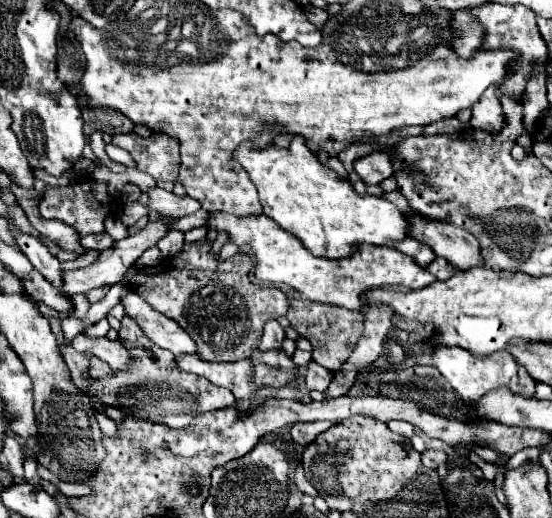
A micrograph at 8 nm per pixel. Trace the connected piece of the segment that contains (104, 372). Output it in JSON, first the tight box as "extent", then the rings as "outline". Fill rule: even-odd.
{"extent":[90,357,112,381],"outline":[[[92,357],[92,361],[90,361],[90,375],[92,375],[92,379],[98,381],[102,377],[110,377],[112,371],[110,371],[108,363],[102,363],[98,357]]]}

